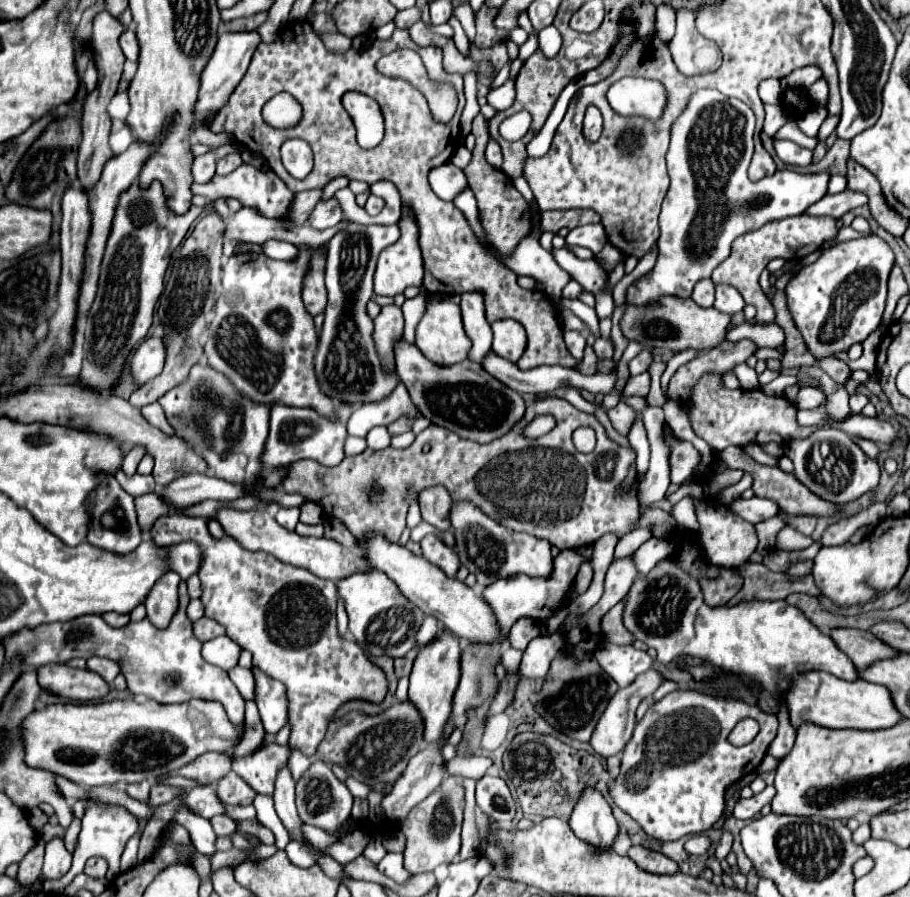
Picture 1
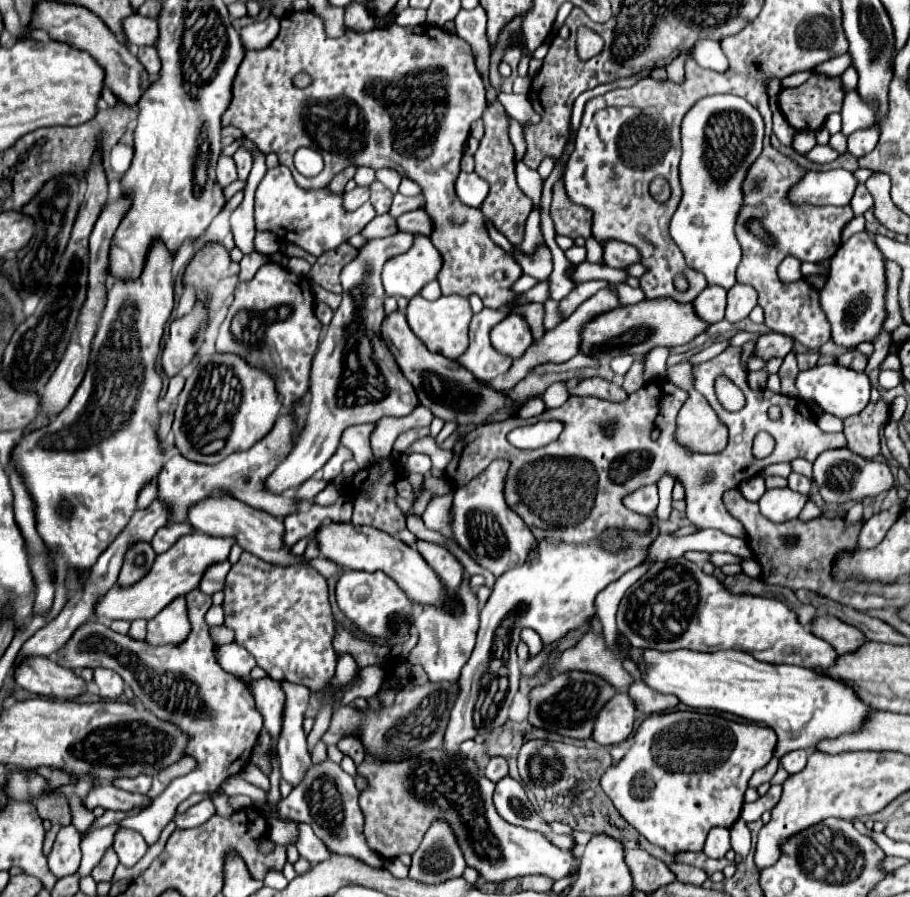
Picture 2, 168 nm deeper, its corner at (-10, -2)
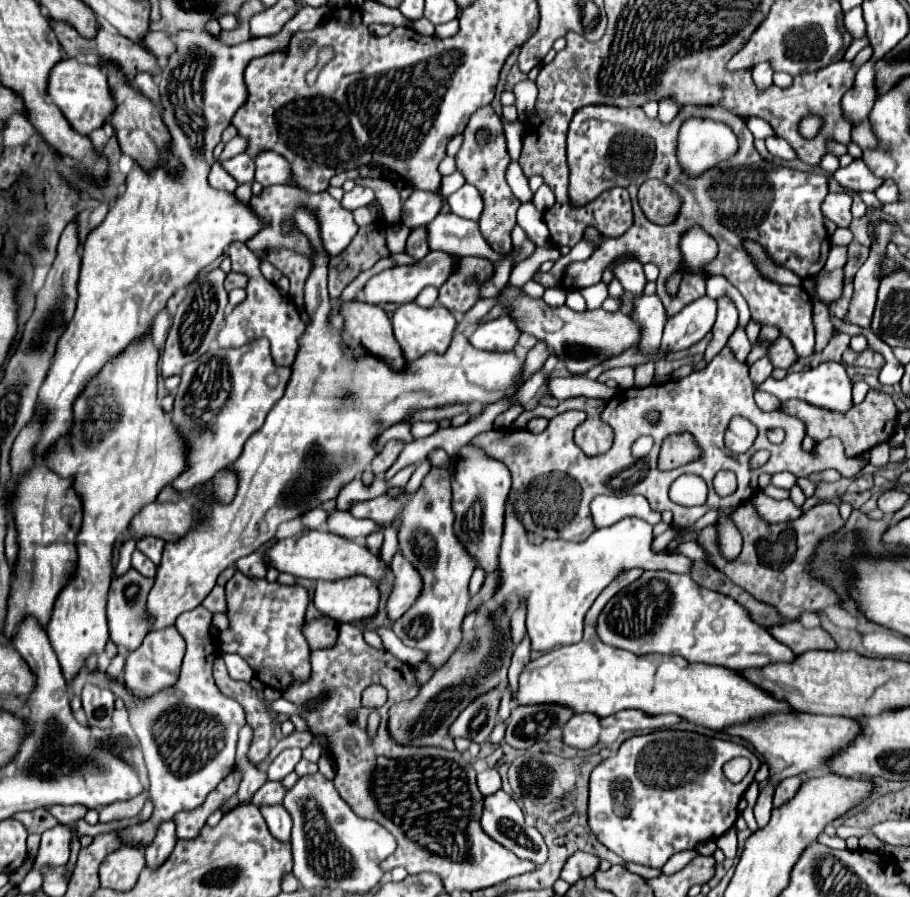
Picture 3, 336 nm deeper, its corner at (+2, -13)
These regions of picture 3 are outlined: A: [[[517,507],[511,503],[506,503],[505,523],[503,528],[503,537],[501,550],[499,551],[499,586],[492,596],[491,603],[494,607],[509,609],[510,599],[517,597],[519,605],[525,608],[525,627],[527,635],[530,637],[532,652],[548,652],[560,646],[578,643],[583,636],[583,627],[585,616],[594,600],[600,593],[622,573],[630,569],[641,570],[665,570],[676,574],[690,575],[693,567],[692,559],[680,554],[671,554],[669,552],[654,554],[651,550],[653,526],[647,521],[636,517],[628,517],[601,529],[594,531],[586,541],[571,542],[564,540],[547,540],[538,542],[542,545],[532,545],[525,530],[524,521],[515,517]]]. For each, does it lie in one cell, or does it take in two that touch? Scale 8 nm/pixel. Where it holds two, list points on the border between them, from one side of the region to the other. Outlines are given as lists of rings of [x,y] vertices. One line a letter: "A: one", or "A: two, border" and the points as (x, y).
A: one

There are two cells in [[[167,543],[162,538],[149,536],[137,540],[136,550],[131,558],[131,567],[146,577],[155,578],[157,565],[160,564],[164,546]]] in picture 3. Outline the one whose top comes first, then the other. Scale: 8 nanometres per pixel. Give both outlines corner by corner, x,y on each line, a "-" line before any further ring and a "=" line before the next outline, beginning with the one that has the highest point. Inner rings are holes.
149,536
137,540
136,548
142,551
143,555
146,555
146,558
151,559
151,562
157,566
160,564
161,555
166,543
167,541
162,538
=
137,548
131,558
131,567
134,567
139,574
150,578
155,578
155,574
157,572
156,564
151,562
151,559
146,558
146,555
143,555
142,551

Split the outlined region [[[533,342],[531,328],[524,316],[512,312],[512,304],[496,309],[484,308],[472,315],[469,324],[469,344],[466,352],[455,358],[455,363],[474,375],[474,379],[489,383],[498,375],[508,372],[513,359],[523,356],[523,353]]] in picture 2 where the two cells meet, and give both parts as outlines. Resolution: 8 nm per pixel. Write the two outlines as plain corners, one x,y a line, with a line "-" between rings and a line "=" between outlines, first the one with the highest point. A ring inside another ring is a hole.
512,304
496,309
484,308
472,315
469,324
469,344
466,352
455,358
455,363
474,375
474,379
489,383
498,375
508,372
513,359
494,349
490,338
491,328
512,312
=
509,313
491,328
490,338
495,350
511,359
523,356
533,342
531,328
524,316

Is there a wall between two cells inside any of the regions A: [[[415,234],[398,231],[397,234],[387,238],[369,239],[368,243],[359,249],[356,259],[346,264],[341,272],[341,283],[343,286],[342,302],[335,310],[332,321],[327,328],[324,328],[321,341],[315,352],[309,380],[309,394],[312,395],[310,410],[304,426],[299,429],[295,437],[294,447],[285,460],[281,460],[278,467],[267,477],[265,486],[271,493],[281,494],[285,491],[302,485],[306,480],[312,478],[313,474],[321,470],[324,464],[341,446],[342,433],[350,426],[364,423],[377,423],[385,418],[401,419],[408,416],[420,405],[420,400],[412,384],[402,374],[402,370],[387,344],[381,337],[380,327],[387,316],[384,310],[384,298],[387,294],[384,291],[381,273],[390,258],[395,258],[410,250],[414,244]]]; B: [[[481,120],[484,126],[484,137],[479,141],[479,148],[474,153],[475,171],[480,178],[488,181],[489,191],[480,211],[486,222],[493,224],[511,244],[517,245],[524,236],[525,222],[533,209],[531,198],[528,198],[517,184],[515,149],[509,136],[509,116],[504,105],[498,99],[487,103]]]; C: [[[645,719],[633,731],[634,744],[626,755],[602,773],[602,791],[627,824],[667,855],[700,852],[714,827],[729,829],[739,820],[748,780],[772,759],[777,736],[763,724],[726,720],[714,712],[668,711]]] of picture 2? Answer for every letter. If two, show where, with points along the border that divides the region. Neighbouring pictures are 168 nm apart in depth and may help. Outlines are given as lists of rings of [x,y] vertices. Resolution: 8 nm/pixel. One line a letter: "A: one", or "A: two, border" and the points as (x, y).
A: one
B: one
C: one

